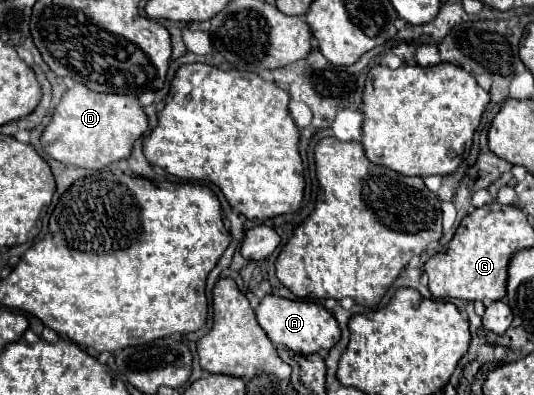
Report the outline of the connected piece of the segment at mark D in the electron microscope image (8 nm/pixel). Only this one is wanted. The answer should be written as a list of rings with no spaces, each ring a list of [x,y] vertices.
[[[75,84],[65,92],[55,108],[55,114],[41,136],[41,146],[45,154],[63,164],[101,170],[111,162],[129,158],[135,140],[143,136],[147,128],[149,120],[137,96],[99,94],[83,84]]]

